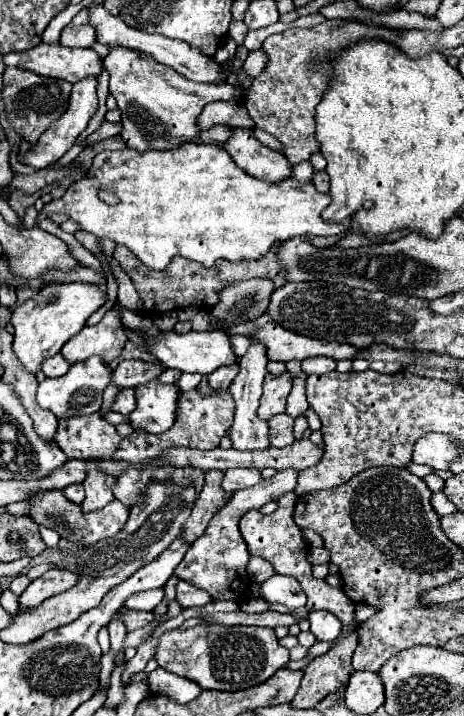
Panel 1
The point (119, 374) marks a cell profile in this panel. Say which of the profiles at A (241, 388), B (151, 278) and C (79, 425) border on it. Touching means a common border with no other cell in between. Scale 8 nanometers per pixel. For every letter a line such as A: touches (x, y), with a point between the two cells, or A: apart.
A: apart
B: apart
C: apart

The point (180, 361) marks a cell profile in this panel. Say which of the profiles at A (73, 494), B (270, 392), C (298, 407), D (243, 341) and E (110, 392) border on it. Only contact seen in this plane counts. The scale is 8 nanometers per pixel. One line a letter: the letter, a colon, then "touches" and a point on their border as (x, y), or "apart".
A: apart
B: apart
C: apart
D: touches (232, 348)
E: apart

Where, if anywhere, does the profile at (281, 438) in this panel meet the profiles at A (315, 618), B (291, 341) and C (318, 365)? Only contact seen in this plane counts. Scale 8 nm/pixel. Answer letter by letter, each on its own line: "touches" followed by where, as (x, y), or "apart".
A: apart
B: apart
C: apart

